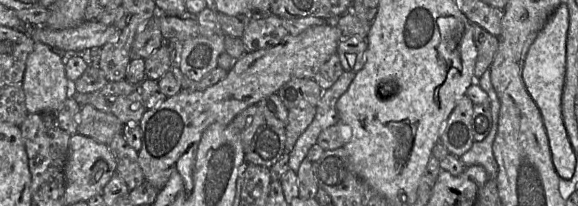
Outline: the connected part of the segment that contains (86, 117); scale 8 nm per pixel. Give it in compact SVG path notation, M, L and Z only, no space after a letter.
M90 104L81 106L77 131L78 134L90 137L99 143L108 145L115 135L122 133L123 127L124 124L115 115L98 111Z

